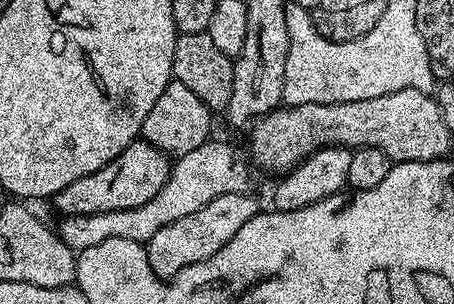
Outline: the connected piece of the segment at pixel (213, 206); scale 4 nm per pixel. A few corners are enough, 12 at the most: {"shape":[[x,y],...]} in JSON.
{"shape":[[221,194],[145,242],[160,278],[213,258],[261,210]]}

